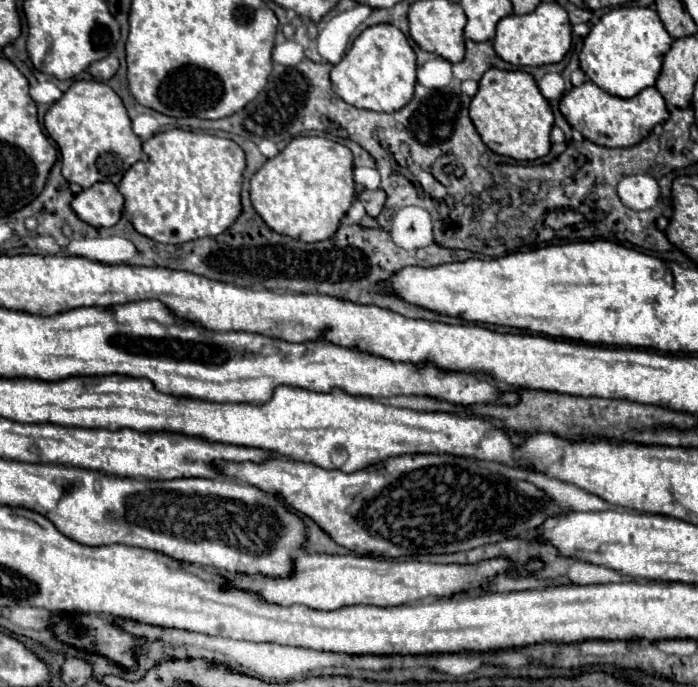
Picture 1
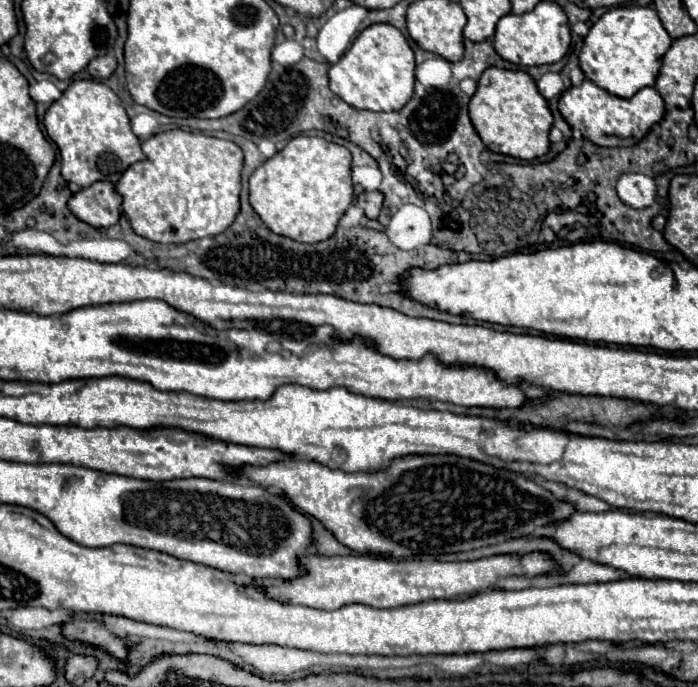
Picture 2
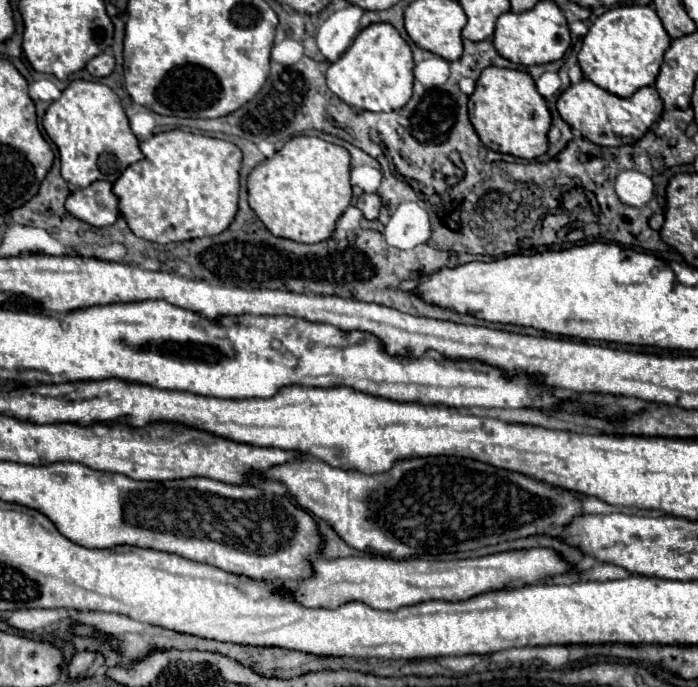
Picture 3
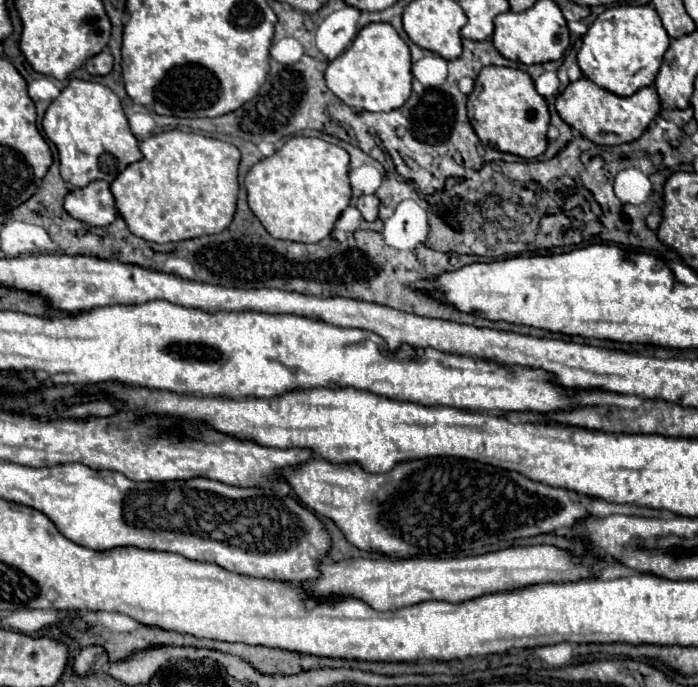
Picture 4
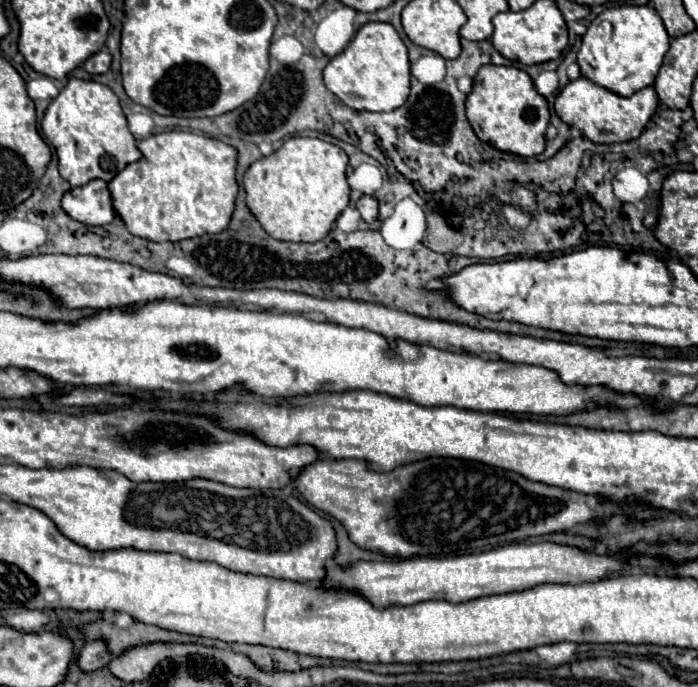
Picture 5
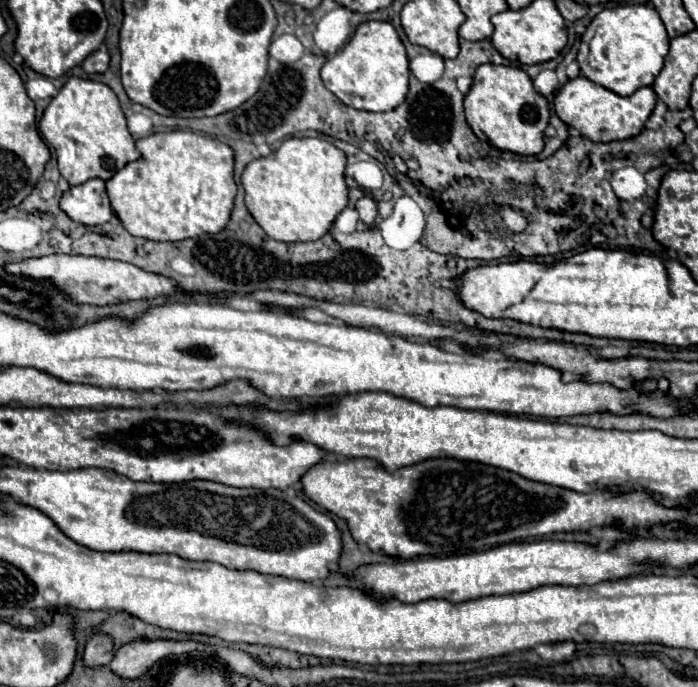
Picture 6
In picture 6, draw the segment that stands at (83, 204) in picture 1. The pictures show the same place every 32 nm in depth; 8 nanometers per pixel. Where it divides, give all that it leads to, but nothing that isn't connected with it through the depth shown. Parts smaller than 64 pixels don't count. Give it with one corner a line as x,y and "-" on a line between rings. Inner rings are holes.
92,178
80,186
72,186
62,194
60,208
76,222
86,226
98,226
114,216
104,180

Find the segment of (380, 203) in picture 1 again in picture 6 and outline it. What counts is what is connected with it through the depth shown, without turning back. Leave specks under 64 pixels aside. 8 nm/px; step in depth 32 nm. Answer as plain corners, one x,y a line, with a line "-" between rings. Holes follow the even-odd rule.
362,196
356,202
356,210
360,214
360,220
364,224
374,224
378,218
378,208
376,208
376,200
372,196

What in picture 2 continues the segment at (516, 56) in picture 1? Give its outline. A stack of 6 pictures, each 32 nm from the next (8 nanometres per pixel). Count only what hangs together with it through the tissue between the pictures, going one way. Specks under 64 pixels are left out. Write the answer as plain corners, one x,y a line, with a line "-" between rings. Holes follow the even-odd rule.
540,2
532,12
526,14
506,14
496,24
494,36
496,52
520,66
540,66
540,64
554,64
564,58
570,48
570,24
566,12
556,2

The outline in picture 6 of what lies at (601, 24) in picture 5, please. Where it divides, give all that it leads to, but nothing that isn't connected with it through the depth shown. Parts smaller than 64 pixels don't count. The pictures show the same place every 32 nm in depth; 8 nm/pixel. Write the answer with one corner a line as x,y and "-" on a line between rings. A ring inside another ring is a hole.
620,4
604,8
582,34
578,50
580,74
588,80
620,94
630,96
638,88
652,86
664,56
668,54
668,34
658,12
648,4

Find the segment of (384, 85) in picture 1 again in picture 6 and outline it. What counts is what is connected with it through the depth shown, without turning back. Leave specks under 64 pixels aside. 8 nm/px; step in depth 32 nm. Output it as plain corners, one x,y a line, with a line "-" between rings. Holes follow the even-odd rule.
364,22
356,28
350,42
322,68
324,86
346,106
368,112
388,112
400,106
408,94
408,56
406,48
390,22

